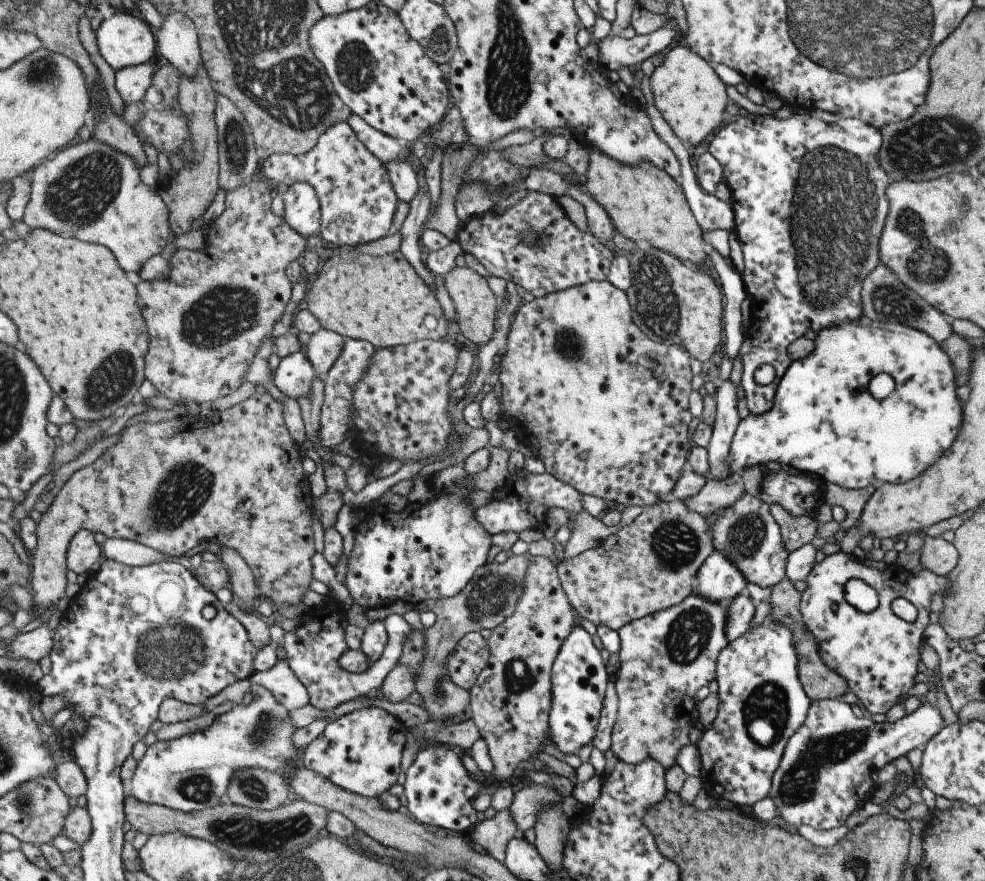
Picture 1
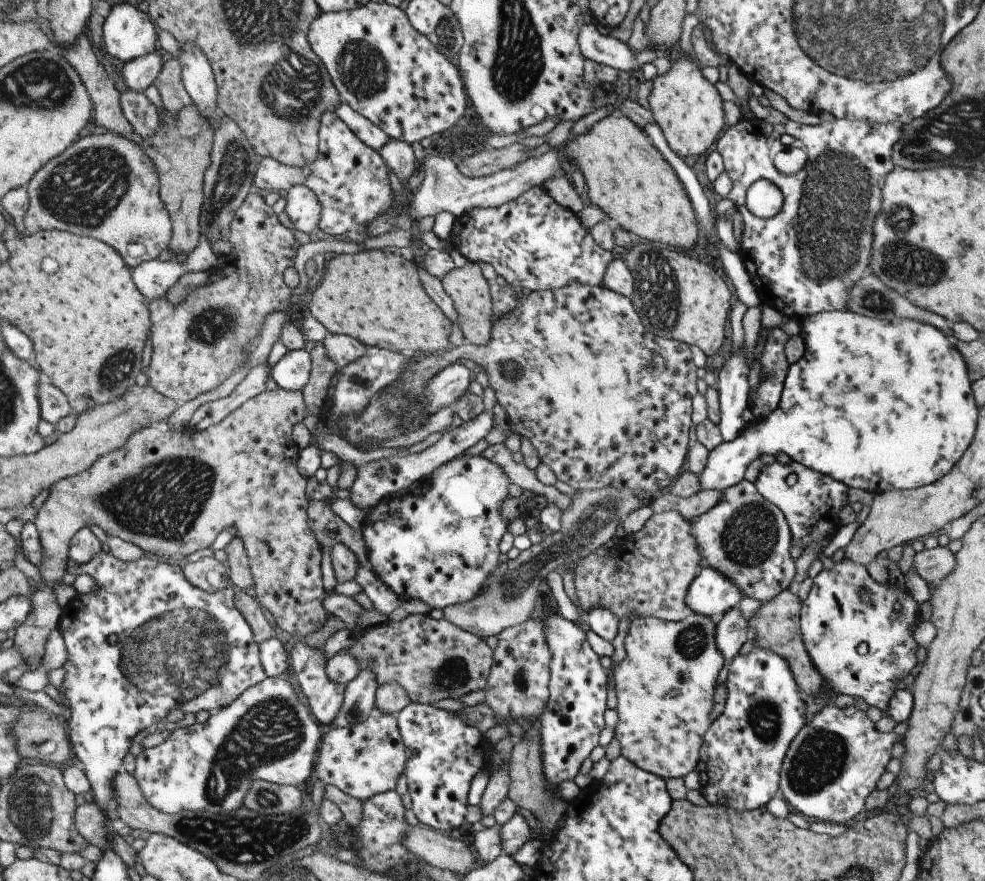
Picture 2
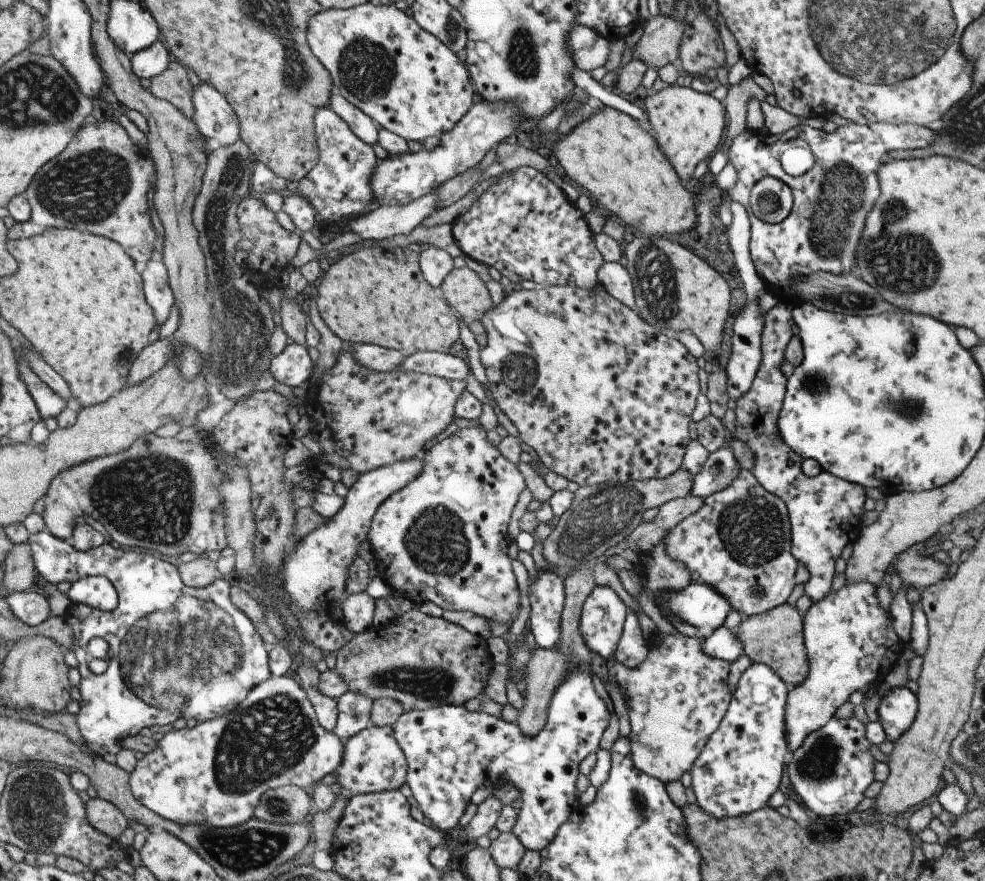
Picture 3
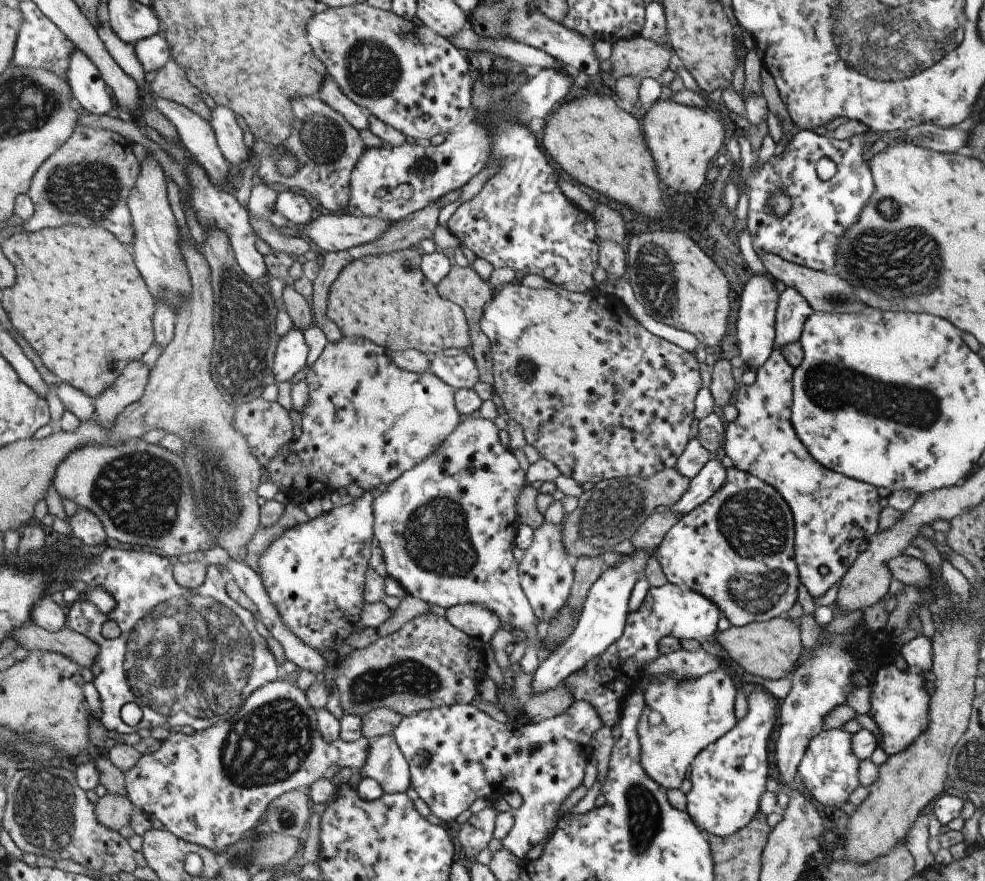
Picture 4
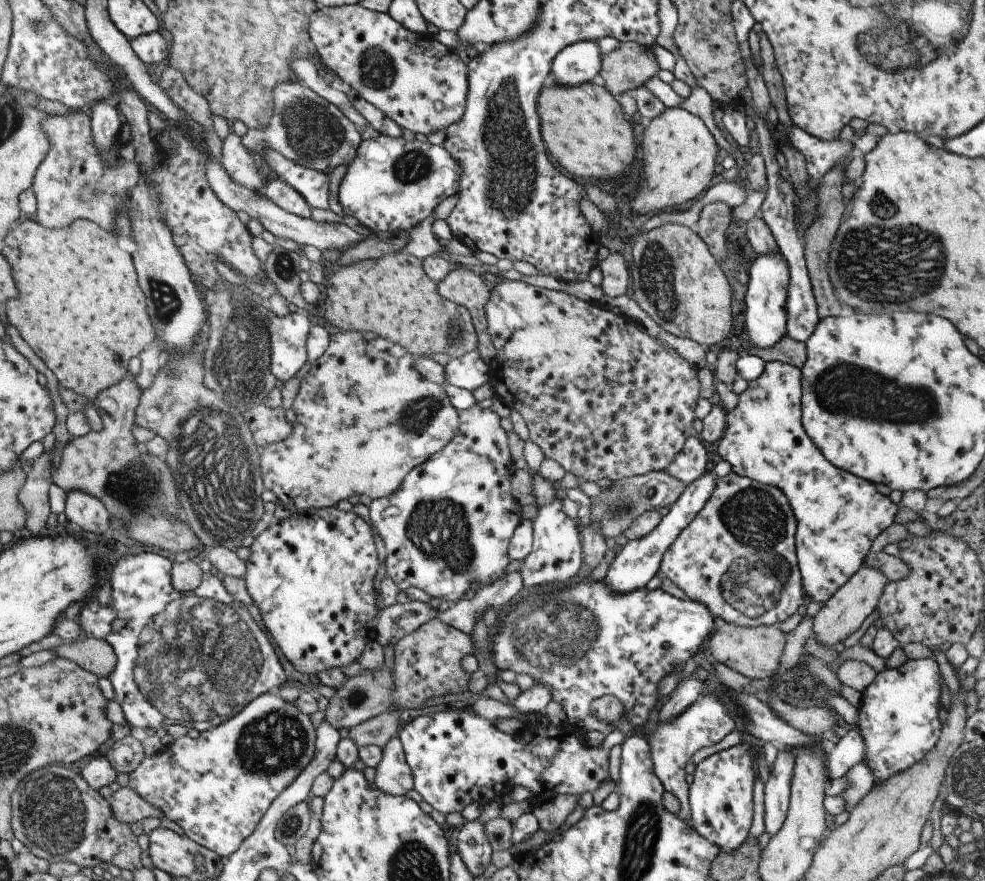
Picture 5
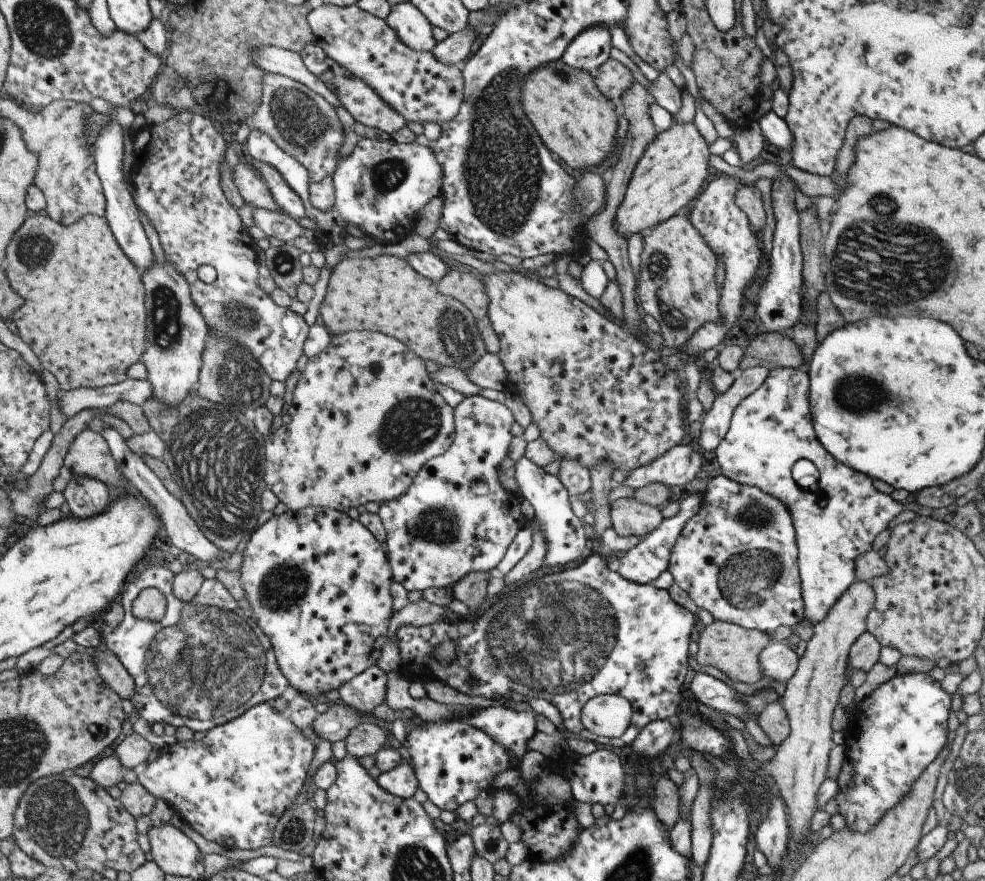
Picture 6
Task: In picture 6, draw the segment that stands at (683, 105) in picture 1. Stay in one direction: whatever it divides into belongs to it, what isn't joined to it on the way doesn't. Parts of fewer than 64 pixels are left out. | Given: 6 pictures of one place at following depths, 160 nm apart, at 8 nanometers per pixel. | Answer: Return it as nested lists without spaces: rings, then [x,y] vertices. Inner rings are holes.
[[[693,123],[671,124],[668,129],[657,133],[645,147],[641,158],[632,170],[623,200],[613,215],[614,231],[623,238],[646,233],[659,223],[665,222],[691,202],[706,183],[707,145]]]

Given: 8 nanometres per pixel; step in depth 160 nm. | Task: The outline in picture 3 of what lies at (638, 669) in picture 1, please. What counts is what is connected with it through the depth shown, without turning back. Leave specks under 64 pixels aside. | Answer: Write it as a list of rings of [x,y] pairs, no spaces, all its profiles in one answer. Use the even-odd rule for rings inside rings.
[[[657,633],[653,638],[653,647],[638,667],[628,669],[621,663],[605,660],[608,674],[623,687],[627,702],[626,711],[630,722],[627,736],[630,742],[630,758],[637,770],[663,784],[679,780],[681,774],[690,769],[709,736],[717,730],[720,720],[727,710],[732,693],[727,687],[727,671],[729,663],[721,659],[708,657],[701,652],[700,642],[703,639],[684,637],[681,634],[666,636]]]

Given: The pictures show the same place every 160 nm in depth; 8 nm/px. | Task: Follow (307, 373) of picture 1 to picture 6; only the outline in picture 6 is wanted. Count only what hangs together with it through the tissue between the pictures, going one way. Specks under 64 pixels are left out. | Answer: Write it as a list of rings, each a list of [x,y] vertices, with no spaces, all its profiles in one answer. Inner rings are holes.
[[[191,111],[179,112],[163,124],[147,124],[132,138],[132,156],[137,161],[133,194],[138,207],[158,233],[165,258],[189,281],[193,300],[204,314],[210,330],[216,331],[221,339],[229,338],[237,345],[248,348],[273,380],[284,381],[297,370],[310,327],[303,313],[296,313],[293,307],[275,304],[275,300],[259,286],[259,262],[255,260],[257,244],[249,228],[243,224],[238,208],[227,200],[221,186],[221,164],[225,162],[229,137],[226,129],[211,116],[207,118]],[[203,264],[210,264],[217,272],[217,278],[212,283],[206,284],[197,276],[197,270]]]

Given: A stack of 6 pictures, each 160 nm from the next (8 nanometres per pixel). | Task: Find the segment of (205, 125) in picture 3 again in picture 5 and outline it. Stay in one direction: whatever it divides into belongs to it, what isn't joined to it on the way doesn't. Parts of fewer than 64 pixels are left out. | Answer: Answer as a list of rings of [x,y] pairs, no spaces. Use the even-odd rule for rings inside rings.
[[[230,132],[223,142],[222,164],[231,178],[241,186],[261,195],[265,194],[267,183],[263,182],[257,169],[257,162],[253,160],[251,152],[243,144],[242,137]]]

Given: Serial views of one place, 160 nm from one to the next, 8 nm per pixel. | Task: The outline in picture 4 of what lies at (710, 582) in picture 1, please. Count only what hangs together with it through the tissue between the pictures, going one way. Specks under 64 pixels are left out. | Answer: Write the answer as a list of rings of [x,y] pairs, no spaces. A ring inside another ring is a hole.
[[[669,582],[660,587],[650,587],[637,610],[628,611],[621,636],[605,652],[587,660],[566,676],[564,682],[569,694],[574,701],[590,704],[603,726],[615,724],[620,718],[624,697],[631,689],[641,688],[644,682],[642,669],[660,655],[656,649],[657,642],[665,636],[674,636],[677,640],[697,640],[702,644],[707,636],[716,633],[720,616],[719,609],[698,592]]]

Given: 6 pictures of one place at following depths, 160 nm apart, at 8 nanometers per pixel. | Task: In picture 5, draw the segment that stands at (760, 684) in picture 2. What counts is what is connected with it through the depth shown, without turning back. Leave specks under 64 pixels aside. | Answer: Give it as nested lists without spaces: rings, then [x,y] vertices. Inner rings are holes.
[[[740,742],[727,750],[704,758],[695,765],[692,782],[688,786],[689,824],[699,836],[716,846],[718,852],[731,853],[748,837],[747,830],[749,830],[749,825],[751,824],[753,808],[751,788],[753,780],[757,777],[756,756],[753,756],[752,752],[747,752],[748,747],[751,749],[750,746]]]

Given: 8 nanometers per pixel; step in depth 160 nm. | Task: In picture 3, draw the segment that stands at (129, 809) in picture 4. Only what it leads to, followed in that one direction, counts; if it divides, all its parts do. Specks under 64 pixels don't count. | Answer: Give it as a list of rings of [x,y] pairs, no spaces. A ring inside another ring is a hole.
[[[99,796],[87,802],[90,823],[98,831],[104,832],[112,839],[117,839],[129,828],[128,816],[111,801]]]

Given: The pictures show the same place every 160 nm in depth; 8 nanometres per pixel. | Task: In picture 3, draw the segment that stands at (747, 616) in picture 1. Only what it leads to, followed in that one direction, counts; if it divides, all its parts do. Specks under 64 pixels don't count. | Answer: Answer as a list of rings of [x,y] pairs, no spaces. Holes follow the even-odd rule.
[[[723,626],[716,628],[708,638],[700,642],[701,652],[708,657],[721,659],[731,664],[742,654],[741,643],[732,630]]]

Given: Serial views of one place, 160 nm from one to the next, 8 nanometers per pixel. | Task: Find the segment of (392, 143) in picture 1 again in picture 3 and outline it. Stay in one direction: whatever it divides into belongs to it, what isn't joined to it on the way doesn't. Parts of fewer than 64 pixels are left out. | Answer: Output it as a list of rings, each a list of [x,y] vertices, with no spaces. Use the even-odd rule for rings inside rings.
[[[335,91],[330,107],[339,115],[349,126],[370,145],[375,144],[379,140],[380,127],[368,114],[356,107],[350,100]]]

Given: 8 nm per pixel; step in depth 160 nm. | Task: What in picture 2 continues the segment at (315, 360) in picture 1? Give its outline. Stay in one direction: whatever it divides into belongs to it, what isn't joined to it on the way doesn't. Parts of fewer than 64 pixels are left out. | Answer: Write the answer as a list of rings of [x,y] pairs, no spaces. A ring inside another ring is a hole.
[[[329,334],[323,344],[327,349],[328,357],[338,364],[339,369],[362,359],[369,348],[364,342],[351,335]]]

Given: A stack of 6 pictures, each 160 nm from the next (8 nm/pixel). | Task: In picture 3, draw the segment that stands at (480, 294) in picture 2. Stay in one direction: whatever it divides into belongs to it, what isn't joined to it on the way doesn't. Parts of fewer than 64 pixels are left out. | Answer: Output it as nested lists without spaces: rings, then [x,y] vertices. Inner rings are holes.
[[[454,266],[441,290],[448,303],[457,309],[457,314],[473,334],[478,346],[487,346],[483,314],[491,310],[493,304],[479,276],[465,266],[462,268]]]

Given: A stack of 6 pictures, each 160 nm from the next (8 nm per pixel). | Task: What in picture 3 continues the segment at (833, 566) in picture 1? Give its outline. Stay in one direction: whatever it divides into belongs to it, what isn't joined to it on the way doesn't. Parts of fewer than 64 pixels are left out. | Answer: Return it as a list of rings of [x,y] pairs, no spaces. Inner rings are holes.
[[[865,581],[843,585],[837,592],[827,593],[816,603],[812,602],[802,616],[802,637],[808,671],[806,677],[788,691],[784,706],[784,733],[788,750],[797,750],[800,742],[814,730],[821,728],[834,712],[849,698],[849,694],[859,690],[865,693],[868,688],[883,680],[900,656],[904,644],[895,634],[887,611],[880,607],[876,599],[876,588]]]

